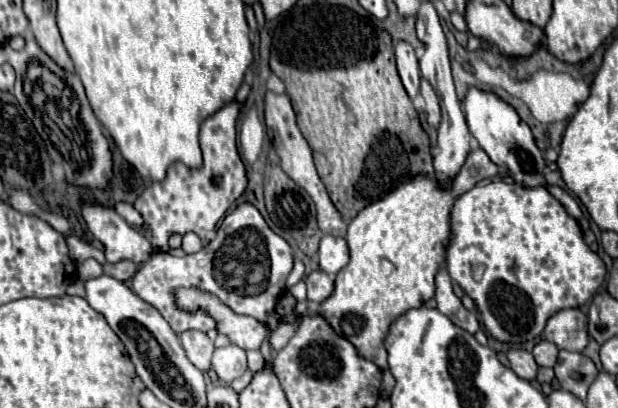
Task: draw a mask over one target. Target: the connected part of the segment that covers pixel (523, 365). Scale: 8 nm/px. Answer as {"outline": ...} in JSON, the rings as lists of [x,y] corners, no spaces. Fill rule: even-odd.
{"outline":[[[510,350],[508,352],[508,360],[510,360],[510,366],[512,370],[522,378],[522,380],[528,380],[528,382],[534,382],[536,380],[536,374],[538,374],[538,366],[534,362],[534,356],[526,350]]]}

